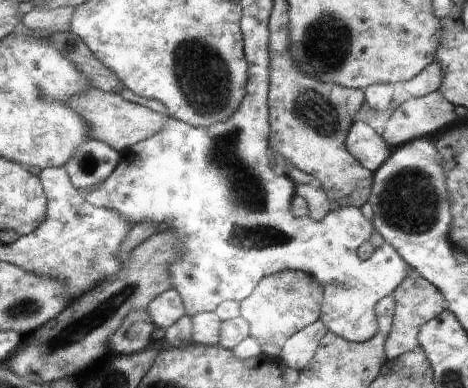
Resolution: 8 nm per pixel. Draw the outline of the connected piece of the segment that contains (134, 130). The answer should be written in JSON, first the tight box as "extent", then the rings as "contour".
{"extent":[73,89,164,153],"contour":[[[101,89],[90,90],[89,94],[84,97],[78,97],[73,106],[92,125],[94,139],[107,143],[119,153],[156,134],[164,126],[163,117],[158,112],[144,107],[142,104],[126,100],[118,92],[105,92]]]}

